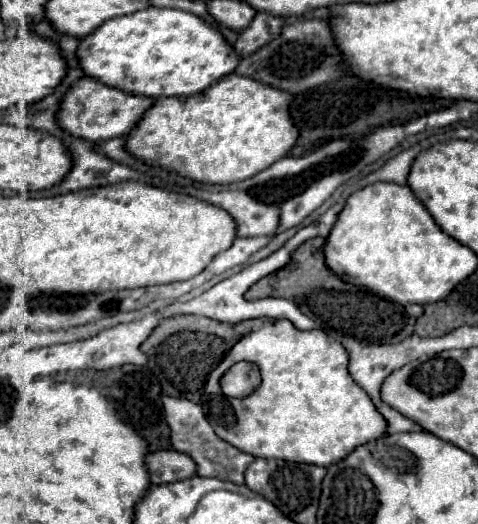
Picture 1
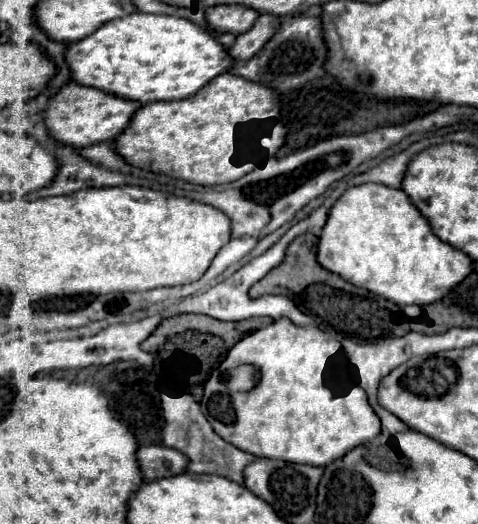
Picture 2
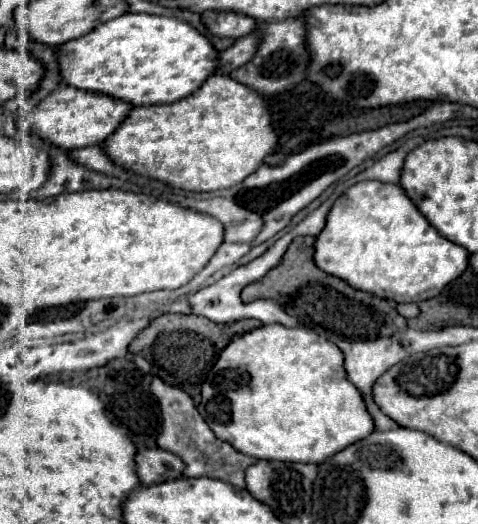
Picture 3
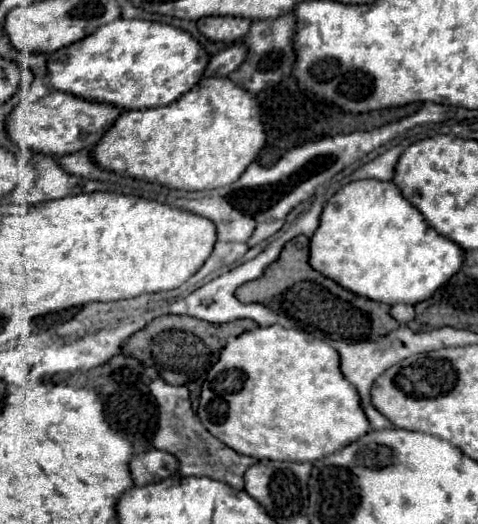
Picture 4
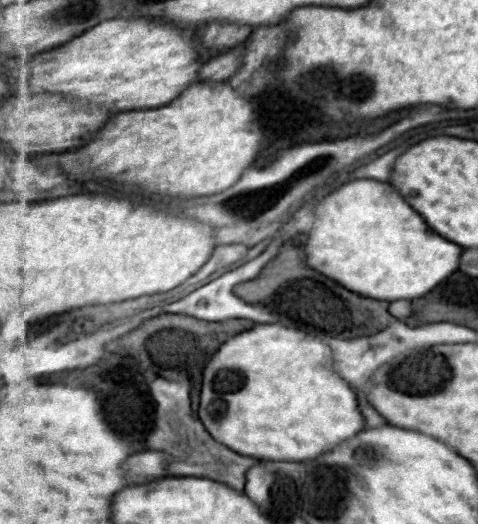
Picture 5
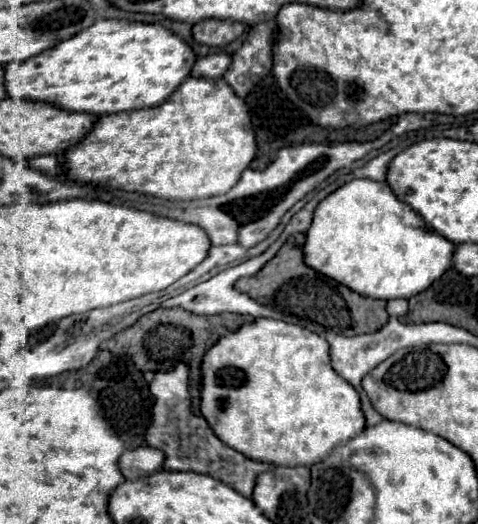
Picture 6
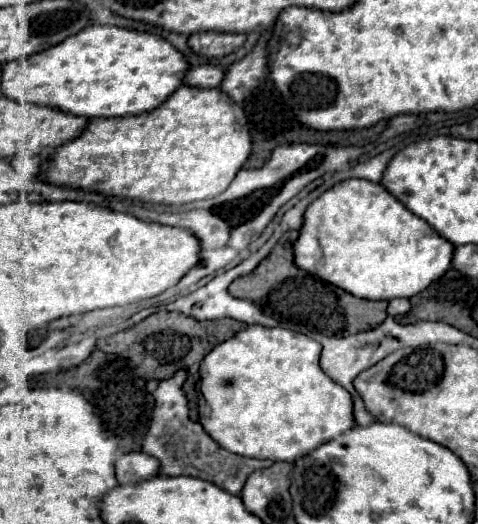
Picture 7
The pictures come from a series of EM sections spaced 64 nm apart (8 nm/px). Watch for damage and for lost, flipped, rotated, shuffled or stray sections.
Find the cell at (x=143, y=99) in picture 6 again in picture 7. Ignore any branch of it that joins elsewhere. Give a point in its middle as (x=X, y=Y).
(x=107, y=72)

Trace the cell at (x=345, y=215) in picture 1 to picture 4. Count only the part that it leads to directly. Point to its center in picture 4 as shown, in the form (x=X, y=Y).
(x=370, y=240)

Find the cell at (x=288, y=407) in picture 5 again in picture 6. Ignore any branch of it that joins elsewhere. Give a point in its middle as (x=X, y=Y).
(x=273, y=393)

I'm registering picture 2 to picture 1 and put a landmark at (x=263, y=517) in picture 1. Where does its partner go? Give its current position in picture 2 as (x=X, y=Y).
(x=262, y=516)

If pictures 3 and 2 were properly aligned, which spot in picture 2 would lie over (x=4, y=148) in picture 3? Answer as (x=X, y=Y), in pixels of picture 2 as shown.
(x=0, y=150)

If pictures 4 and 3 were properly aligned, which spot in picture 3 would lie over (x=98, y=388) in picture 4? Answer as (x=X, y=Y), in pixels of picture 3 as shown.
(x=96, y=387)

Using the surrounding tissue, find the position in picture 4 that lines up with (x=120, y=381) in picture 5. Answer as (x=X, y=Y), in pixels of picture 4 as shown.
(x=122, y=382)

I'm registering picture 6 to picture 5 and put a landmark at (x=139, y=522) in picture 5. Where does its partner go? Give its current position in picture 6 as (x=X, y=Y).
(x=141, y=516)

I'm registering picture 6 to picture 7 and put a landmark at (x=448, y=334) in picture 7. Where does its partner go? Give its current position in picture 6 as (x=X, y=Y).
(x=445, y=334)

